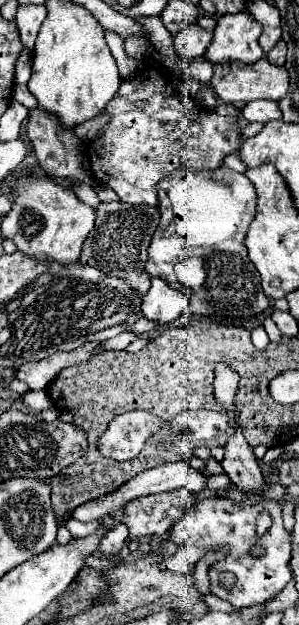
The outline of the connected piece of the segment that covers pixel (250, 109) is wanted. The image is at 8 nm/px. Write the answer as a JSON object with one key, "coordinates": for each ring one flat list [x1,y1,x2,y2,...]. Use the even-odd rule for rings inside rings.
{"coordinates":[[254,100,242,108,242,118,248,122,266,124,270,120,282,118,282,112,278,110,278,102,274,102,274,100]]}

